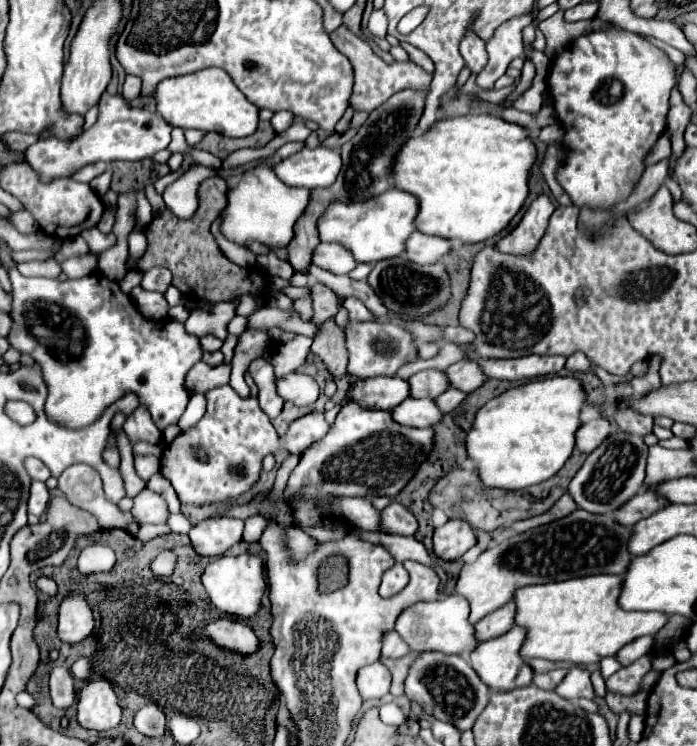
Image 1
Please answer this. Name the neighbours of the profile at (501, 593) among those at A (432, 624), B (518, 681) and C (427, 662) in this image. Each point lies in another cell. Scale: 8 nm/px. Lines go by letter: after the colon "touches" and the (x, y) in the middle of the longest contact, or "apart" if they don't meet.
A: touches (468, 604)
B: apart
C: apart

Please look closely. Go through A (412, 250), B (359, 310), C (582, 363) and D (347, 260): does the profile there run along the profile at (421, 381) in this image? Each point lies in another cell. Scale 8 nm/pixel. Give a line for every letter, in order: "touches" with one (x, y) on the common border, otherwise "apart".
A: apart
B: apart
C: apart
D: apart

